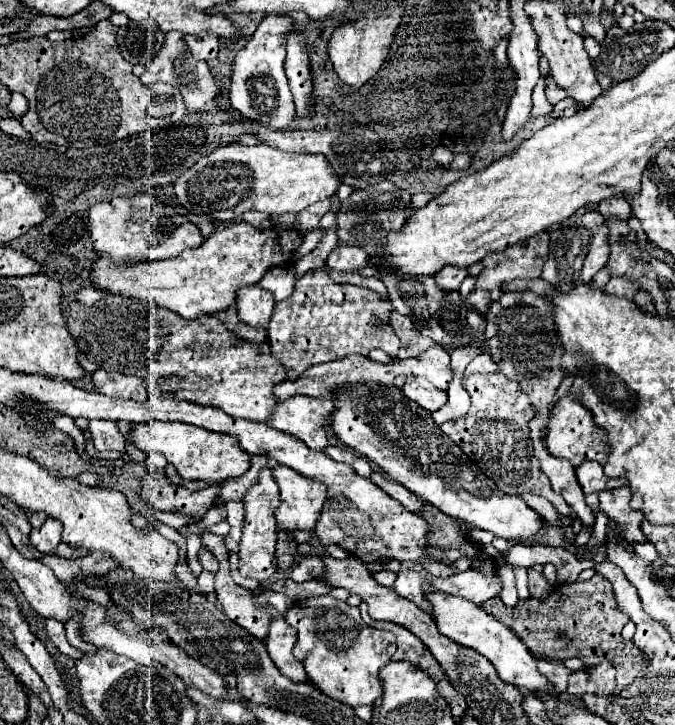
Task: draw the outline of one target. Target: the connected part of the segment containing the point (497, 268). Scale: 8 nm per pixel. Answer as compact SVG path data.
M541 231L535 237L529 237L527 241L519 241L519 245L511 245L511 249L505 249L501 253L487 253L483 257L485 269L477 277L475 289L471 291L471 295L463 301L465 309L475 309L477 313L485 315L485 311L491 305L491 301L497 301L501 297L501 283L513 281L515 277L517 279L539 277L541 275L541 267L547 261L547 253L549 253L549 233L547 231Z

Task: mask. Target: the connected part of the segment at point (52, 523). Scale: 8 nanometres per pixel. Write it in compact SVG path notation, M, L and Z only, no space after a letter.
M47 519L39 529L31 529L31 545L41 553L53 553L61 543L61 525L55 519Z

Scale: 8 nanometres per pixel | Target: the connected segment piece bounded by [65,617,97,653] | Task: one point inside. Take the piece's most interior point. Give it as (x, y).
(72, 626)

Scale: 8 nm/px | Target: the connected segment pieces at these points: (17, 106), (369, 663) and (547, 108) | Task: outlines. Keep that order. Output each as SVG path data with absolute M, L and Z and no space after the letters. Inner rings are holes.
M11 93L11 113L15 117L23 117L27 111L27 99L21 93Z
M331 595L297 601L287 611L285 621L297 629L293 655L305 665L311 683L319 691L349 707L373 705L383 695L379 669L387 665L395 653L395 635L391 631L365 625L357 607Z
M540 77L537 85L533 89L533 107L531 110L531 115L535 117L546 115L553 110L553 106L549 103L545 96L546 81L547 78Z

